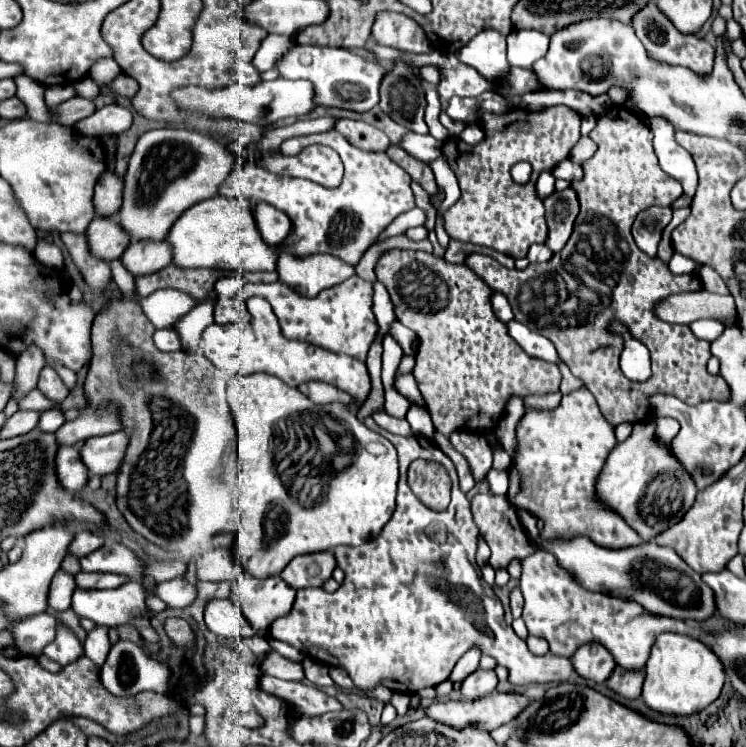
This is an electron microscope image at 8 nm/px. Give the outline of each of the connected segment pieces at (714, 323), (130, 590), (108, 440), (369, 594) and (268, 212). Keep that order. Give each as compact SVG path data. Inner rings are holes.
M697 320L693 324L689 324L689 328L693 330L693 334L697 338L703 338L703 340L715 340L723 330L725 326L719 322L719 320Z
M131 580L129 584L115 588L115 590L81 590L77 588L73 594L73 604L71 608L75 610L77 616L85 616L89 620L93 620L95 624L101 626L123 626L123 624L137 624L141 626L141 634L147 642L157 643L159 637L153 628L149 626L149 618L147 618L147 608L145 608L145 590L141 588L141 584L137 580Z
M123 430L105 436L93 436L85 440L81 448L81 460L91 474L103 476L117 472L117 468L121 466L121 456L125 456L127 440L129 438Z
M367 416L363 422L367 428L389 438L399 452L401 478L399 478L399 492L397 492L397 508L391 520L385 524L383 532L371 542L365 542L359 548L351 548L351 546L335 548L337 564L345 572L345 580L341 588L331 594L325 592L323 588L297 590L297 600L291 612L273 622L273 638L289 642L305 656L311 656L325 666L345 668L351 680L355 682L357 690L369 690L369 688L375 688L377 684L383 684L393 692L413 694L413 692L419 692L421 688L437 686L439 682L449 678L457 660L473 644L477 644L483 650L483 654L493 656L497 664L503 664L509 668L511 684L531 684L531 682L543 684L543 682L569 680L571 674L575 672L571 660L555 656L551 652L543 656L531 654L525 640L521 640L515 634L515 630L507 626L503 616L503 606L495 596L493 588L487 590L481 584L483 578L475 562L479 528L473 522L471 502L467 500L467 494L459 490L459 480L457 480L453 462L429 438L391 434L381 426L377 426L371 416ZM417 458L437 460L447 468L453 480L453 490L451 490L451 504L445 512L435 512L425 504L421 504L417 496L411 492L411 488L407 486L409 462ZM473 572L477 574L477 580L471 578Z
M265 202L255 204L255 220L257 220L257 228L259 228L261 236L267 240L267 244L277 246L277 248L281 244L285 244L285 240L289 238L289 234L293 230L289 216Z

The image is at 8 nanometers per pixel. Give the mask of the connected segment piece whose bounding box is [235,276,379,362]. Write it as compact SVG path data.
M353 276L345 280L345 284L333 286L325 292L319 292L315 298L299 296L291 286L285 282L273 282L273 284L249 284L245 282L239 294L235 296L235 308L239 310L243 320L249 320L247 314L247 298L251 296L263 296L269 300L275 316L279 318L281 330L287 338L293 340L305 340L315 346L321 346L331 352L341 352L347 356L353 356L361 362L365 362L369 346L379 330L377 320L371 312L371 296L373 296L373 284L361 280L359 276Z

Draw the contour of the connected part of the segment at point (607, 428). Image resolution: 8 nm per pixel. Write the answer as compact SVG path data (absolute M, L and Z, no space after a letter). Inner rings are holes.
M587 388L563 396L561 404L553 410L527 408L515 434L517 448L507 468L507 498L517 510L543 518L543 536L585 534L595 544L605 544L607 548L625 548L641 542L637 532L597 496L597 478L617 440L613 426L601 416Z

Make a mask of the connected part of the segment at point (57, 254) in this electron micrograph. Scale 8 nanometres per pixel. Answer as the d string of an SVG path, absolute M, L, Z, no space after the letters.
M45 238L37 240L37 248L33 250L33 254L45 266L51 266L51 268L61 268L63 266L61 250L55 244L49 244Z

